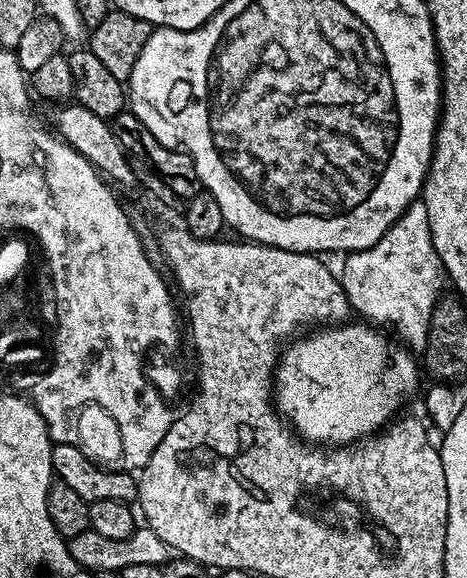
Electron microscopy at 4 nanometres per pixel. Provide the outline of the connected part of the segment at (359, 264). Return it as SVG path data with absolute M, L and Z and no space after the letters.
M416 199L373 243L373 247L356 253L348 253L342 258L341 280L347 296L348 306L360 313L360 318L371 323L392 321L395 324L394 336L400 342L413 339L417 351L421 351L421 341L427 341L423 330L425 321L431 318L436 301L441 296L439 280L445 274L439 264L439 256L433 247L433 235L429 231L429 211L421 199Z

